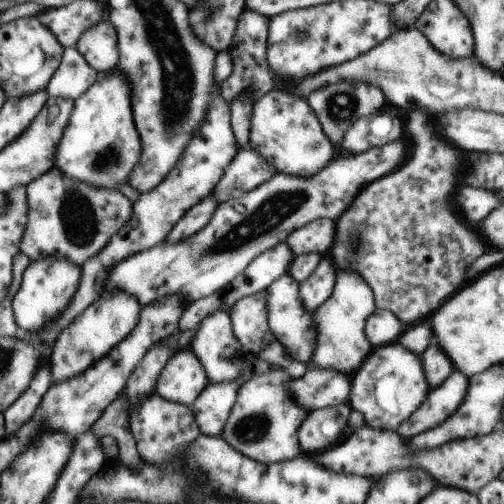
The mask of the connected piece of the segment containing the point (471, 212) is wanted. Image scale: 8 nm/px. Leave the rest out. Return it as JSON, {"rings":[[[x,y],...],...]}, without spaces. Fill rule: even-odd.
{"rings":[[[470,186],[458,188],[456,202],[458,202],[460,210],[464,212],[466,220],[472,222],[472,224],[480,222],[480,220],[486,218],[494,208],[498,207],[496,194],[492,194],[492,192],[486,189],[470,188]]]}

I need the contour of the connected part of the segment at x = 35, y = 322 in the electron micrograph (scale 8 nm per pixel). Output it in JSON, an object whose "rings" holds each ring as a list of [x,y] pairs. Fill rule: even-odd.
{"rings":[[[42,254],[40,260],[32,261],[23,272],[20,288],[13,298],[13,315],[20,328],[19,335],[22,337],[40,332],[49,320],[56,318],[67,304],[71,302],[81,281],[81,268],[71,260],[62,259],[58,256]]]}

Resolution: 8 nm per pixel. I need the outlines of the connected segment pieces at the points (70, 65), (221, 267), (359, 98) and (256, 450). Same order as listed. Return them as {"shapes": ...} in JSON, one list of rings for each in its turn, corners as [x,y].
{"shapes":[[[[77,48],[63,49],[60,66],[52,75],[45,91],[50,97],[75,100],[82,96],[98,79],[98,72],[94,70]]],[[[402,140],[386,144],[382,148],[372,147],[368,152],[354,154],[350,160],[346,156],[332,160],[318,174],[313,177],[295,177],[282,173],[275,173],[270,180],[263,182],[254,190],[240,196],[239,199],[230,199],[216,207],[209,223],[194,236],[171,245],[168,242],[156,245],[151,249],[130,255],[120,261],[105,277],[103,290],[126,290],[134,294],[140,304],[155,303],[158,299],[167,299],[168,295],[184,294],[188,304],[195,300],[211,295],[218,290],[228,289],[231,280],[234,280],[256,258],[268,249],[284,242],[295,230],[302,228],[318,218],[338,220],[342,212],[352,204],[356,194],[362,186],[390,174],[394,166],[398,168],[406,156],[406,144]]],[[[342,82],[336,86],[326,86],[322,90],[314,91],[307,96],[307,103],[312,106],[318,122],[322,124],[324,134],[331,140],[334,146],[340,146],[344,134],[350,130],[350,126],[366,116],[372,116],[384,106],[384,94],[376,86],[358,84],[358,82]]],[[[276,366],[244,381],[220,437],[244,456],[264,464],[296,458],[300,454],[297,432],[307,412],[289,396],[287,384],[290,379],[284,369]]]]}

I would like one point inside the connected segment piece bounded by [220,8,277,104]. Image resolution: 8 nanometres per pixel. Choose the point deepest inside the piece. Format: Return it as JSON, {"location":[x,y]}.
{"location":[251,69]}

